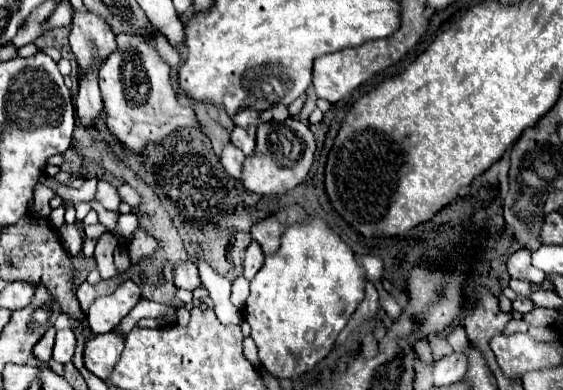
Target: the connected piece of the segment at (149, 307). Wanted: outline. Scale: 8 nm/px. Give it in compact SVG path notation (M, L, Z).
M140 300L136 308L128 314L128 318L124 318L124 322L120 322L120 326L116 328L116 332L122 334L122 336L126 336L130 332L130 328L136 326L136 322L140 318L158 318L158 316L166 314L170 308L177 310L175 307L169 307L150 300Z

